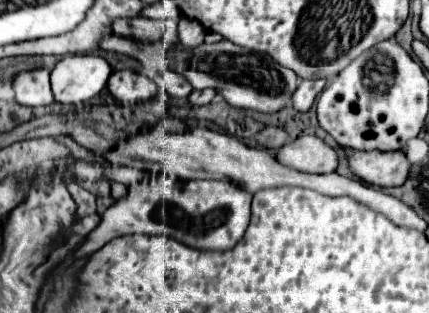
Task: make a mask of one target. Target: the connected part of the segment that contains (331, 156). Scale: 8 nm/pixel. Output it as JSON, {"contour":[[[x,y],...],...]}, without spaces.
{"contour":[[[304,135],[276,151],[280,163],[304,173],[334,173],[338,167],[338,151],[318,137]]]}

